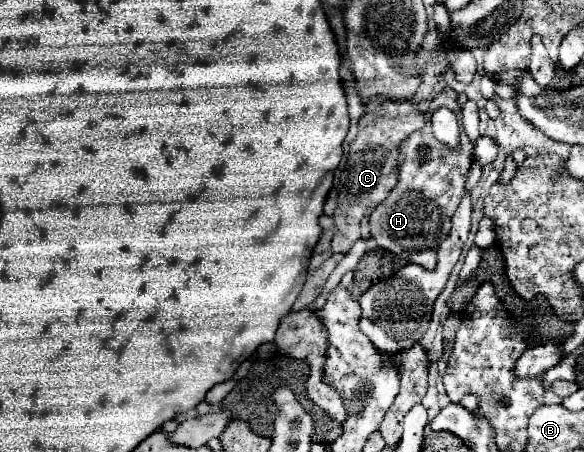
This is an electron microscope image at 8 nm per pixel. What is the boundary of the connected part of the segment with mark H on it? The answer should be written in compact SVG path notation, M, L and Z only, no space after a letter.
M451 88L435 96L425 114L425 128L413 132L399 148L401 154L397 186L391 190L391 196L387 196L387 200L383 200L369 216L369 232L377 248L387 250L407 262L415 262L427 270L433 270L437 264L437 248L451 230L451 216L465 194L465 174L473 162L473 144L465 132L459 136L459 150L447 148L433 136L429 118L441 106L461 114L461 108L457 106L457 94Z

